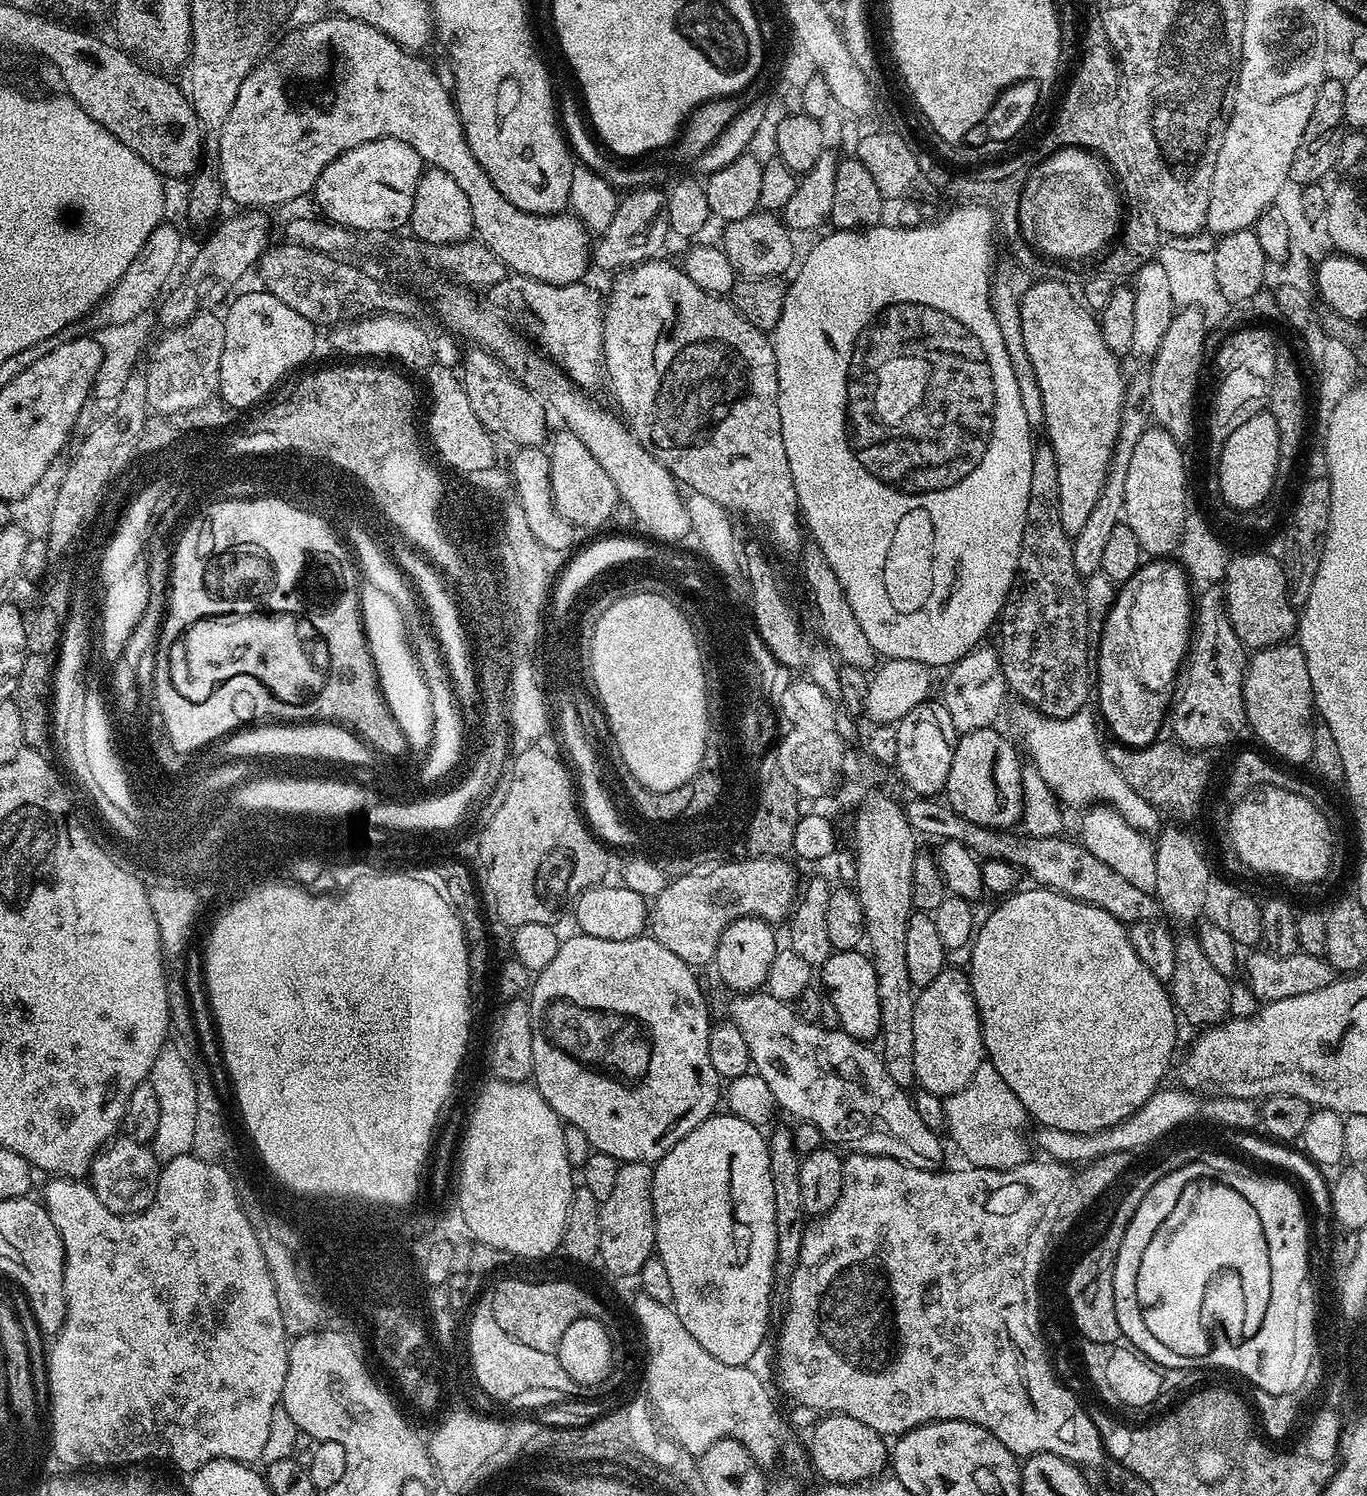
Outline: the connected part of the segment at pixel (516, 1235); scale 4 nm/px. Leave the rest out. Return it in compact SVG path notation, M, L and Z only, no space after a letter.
M493 1079L480 1092L476 1105L462 1128L458 1141L458 1163L463 1171L461 1195L455 1200L462 1208L467 1225L477 1240L491 1241L523 1253L545 1253L551 1257L561 1247L564 1227L572 1201L574 1169L566 1158L566 1142L562 1142L564 1124L556 1111L542 1098L531 1083L512 1084Z

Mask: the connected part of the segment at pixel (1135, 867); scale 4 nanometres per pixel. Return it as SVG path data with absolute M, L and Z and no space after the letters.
M1092 806L1083 813L1084 825L1080 828L1079 839L1090 854L1112 867L1126 878L1133 886L1149 893L1155 893L1158 882L1158 870L1156 869L1156 849L1153 841L1145 833L1134 830L1126 818L1113 812L1107 806Z

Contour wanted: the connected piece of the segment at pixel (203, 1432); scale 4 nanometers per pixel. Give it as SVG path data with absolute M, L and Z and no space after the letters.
M176 1157L160 1169L154 1202L135 1216L119 1216L106 1210L106 1206L98 1202L91 1183L83 1179L52 1178L49 1181L42 1203L64 1247L66 1318L46 1355L48 1362L56 1362L56 1376L62 1376L62 1412L82 1414L82 1450L92 1458L92 1466L140 1466L143 1460L169 1460L185 1474L193 1474L212 1459L238 1460L247 1465L256 1459L259 1461L269 1437L272 1414L281 1403L280 1395L286 1386L290 1337L283 1328L271 1274L264 1272L259 1248L244 1216L240 1215L227 1176L212 1165Z

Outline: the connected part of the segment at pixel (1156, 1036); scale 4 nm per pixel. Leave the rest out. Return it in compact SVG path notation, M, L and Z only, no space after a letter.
M1028 886L1025 892L1020 891L1013 891L1011 895L997 903L1000 905L982 920L970 944L972 965L967 965L966 971L968 981L972 984L976 1009L980 1015L986 1060L998 1070L998 1074L1017 1096L1027 1115L1033 1121L1037 1120L1037 1125L1071 1132L1097 1132L1103 1128L1108 1129L1137 1112L1158 1091L1158 1085L1161 1083L1160 1075L1167 1070L1172 1047L1176 1044L1176 1020L1178 1021L1176 1006L1172 1002L1165 981L1156 978L1135 952L1129 929L1118 917L1111 916L1105 909L1100 909L1096 905L1072 900L1049 888Z

